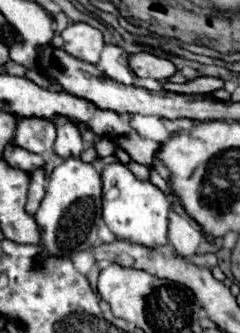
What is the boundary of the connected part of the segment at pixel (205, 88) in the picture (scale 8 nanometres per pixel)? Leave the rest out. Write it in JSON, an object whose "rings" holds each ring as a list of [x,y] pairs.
{"rings":[[[201,76],[183,84],[173,84],[173,82],[165,82],[165,88],[177,94],[199,94],[199,96],[209,96],[215,90],[223,88],[223,80],[221,78],[213,78],[213,76]]]}

